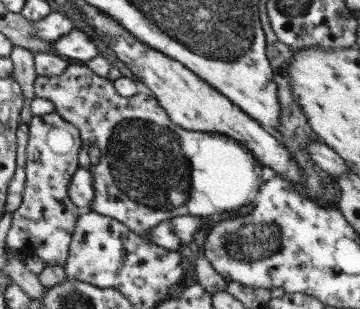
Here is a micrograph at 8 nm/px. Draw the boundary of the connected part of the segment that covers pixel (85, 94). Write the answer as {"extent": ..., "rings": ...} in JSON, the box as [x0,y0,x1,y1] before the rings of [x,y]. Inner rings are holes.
{"extent":[33,62,262,239],"rings":[[[70,62],[63,73],[54,77],[36,77],[33,81],[33,90],[35,97],[50,101],[54,106],[53,111],[78,130],[80,142],[82,143],[77,153],[77,166],[87,169],[93,181],[94,197],[89,205],[88,211],[116,219],[116,221],[123,223],[130,231],[133,231],[136,235],[144,239],[151,239],[150,230],[161,221],[170,220],[173,217],[183,215],[198,216],[199,218],[206,215],[214,215],[214,213],[221,213],[222,215],[222,213],[237,210],[243,205],[252,204],[253,199],[257,197],[259,185],[261,185],[262,182],[262,180],[258,178],[259,172],[262,171],[262,166],[255,161],[254,156],[242,144],[226,137],[226,135],[210,134],[200,131],[185,131],[174,125],[174,123],[167,118],[166,112],[157,105],[157,101],[153,97],[148,97],[148,95],[137,92],[132,95],[132,97],[122,97],[116,93],[111,81],[95,75],[92,71],[83,66],[82,63]],[[89,145],[96,145],[96,147],[98,147],[99,157],[96,166],[90,165],[90,159],[87,154]]]}

